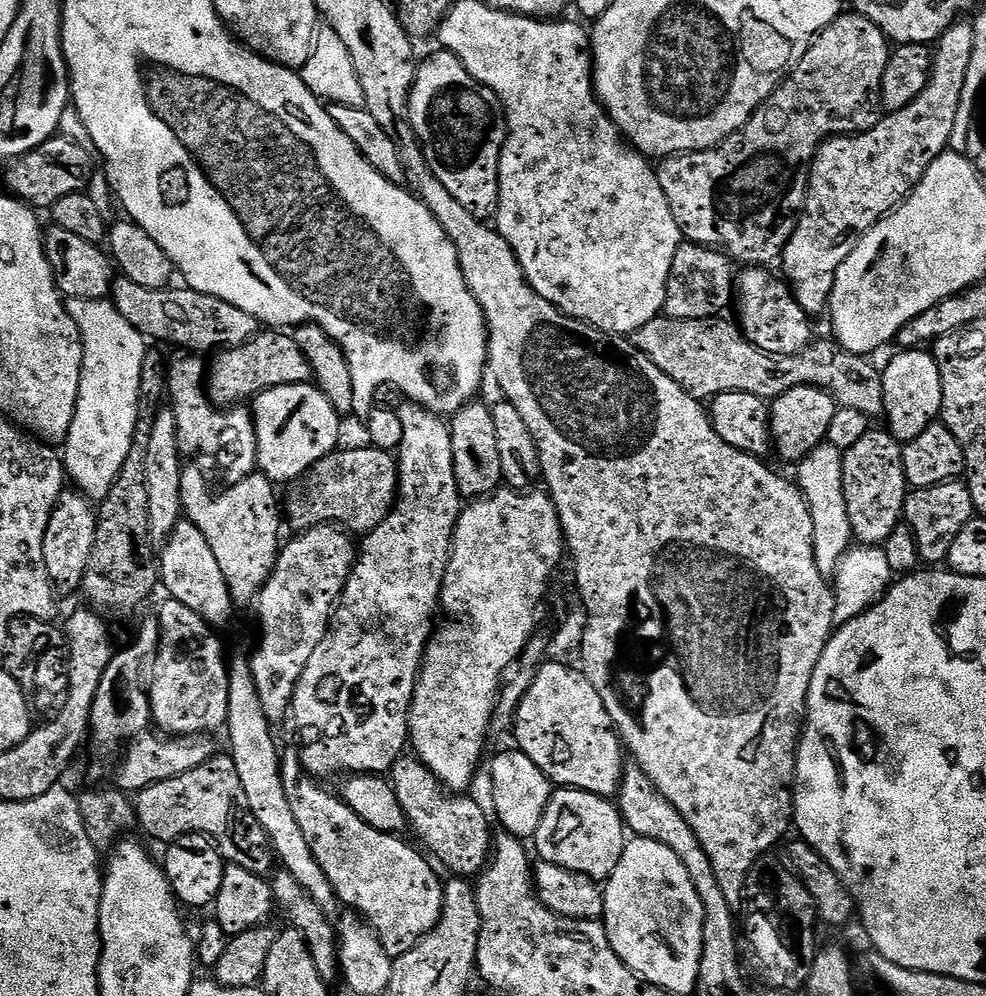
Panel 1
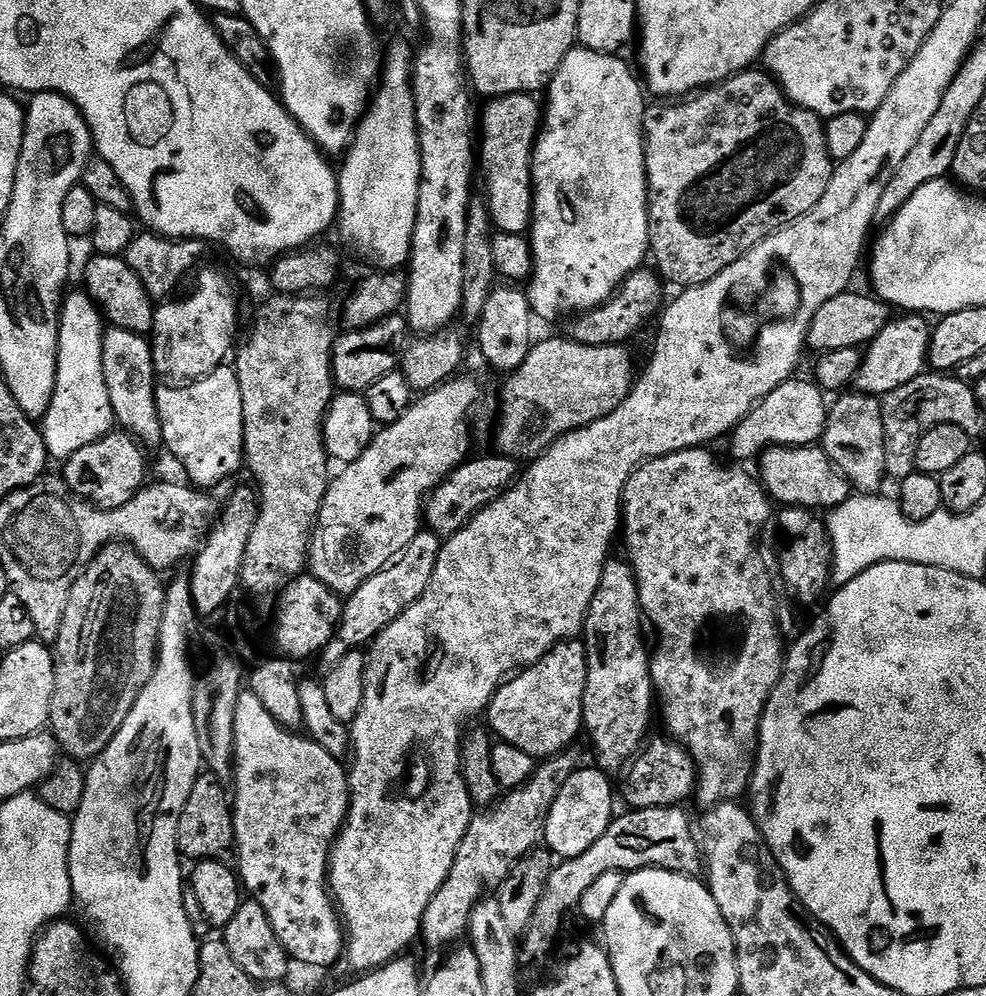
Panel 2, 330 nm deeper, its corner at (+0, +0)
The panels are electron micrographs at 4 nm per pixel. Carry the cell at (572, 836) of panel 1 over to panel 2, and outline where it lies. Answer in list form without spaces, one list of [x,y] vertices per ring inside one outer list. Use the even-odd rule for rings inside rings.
[[[577,767],[567,782],[562,786],[558,798],[554,798],[554,806],[550,806],[550,814],[546,818],[543,843],[553,857],[569,860],[582,854],[606,834],[612,825],[612,784],[609,773],[599,767]]]

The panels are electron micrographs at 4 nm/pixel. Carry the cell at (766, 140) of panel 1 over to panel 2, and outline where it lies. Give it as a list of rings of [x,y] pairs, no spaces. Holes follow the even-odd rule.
[[[763,70],[739,72],[687,98],[656,102],[653,108],[651,105],[644,114],[648,247],[661,277],[669,285],[680,284],[681,289],[710,282],[758,242],[814,210],[822,194],[826,194],[834,171],[824,126],[821,117],[791,103],[779,84]]]

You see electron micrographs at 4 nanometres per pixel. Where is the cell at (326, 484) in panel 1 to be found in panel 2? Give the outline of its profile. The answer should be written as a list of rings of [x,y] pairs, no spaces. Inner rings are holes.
[[[493,454],[481,460],[469,458],[460,467],[451,472],[436,488],[433,488],[426,500],[422,516],[426,521],[427,531],[436,533],[441,538],[458,534],[490,502],[494,502],[507,488],[512,487],[518,476],[517,461],[509,456]]]

